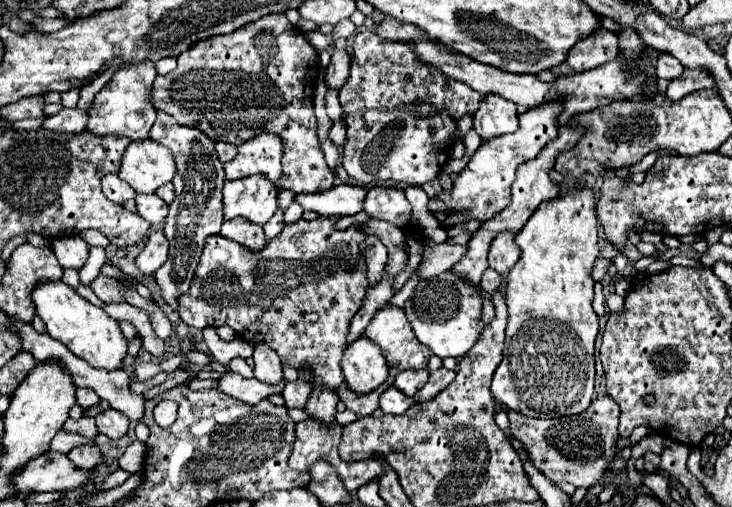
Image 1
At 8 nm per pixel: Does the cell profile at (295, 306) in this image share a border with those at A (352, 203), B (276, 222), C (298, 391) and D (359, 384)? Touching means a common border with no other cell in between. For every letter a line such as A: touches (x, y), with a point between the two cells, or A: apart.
A: touches (328, 217)
B: touches (277, 235)
C: touches (310, 371)
D: touches (341, 367)

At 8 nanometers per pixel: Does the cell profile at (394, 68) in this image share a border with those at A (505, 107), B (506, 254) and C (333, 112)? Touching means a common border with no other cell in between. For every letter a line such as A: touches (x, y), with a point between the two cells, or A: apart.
A: touches (479, 105)
B: apart
C: touches (340, 104)

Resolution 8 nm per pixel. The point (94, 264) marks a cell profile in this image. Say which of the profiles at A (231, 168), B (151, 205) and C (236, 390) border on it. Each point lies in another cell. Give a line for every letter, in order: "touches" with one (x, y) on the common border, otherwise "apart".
A: apart
B: apart
C: apart

